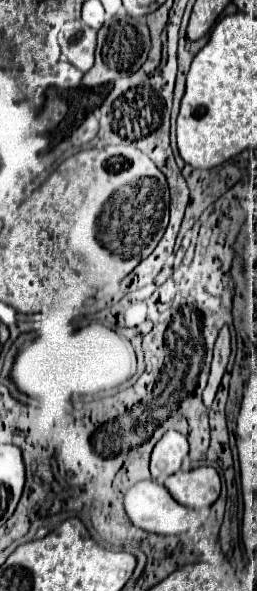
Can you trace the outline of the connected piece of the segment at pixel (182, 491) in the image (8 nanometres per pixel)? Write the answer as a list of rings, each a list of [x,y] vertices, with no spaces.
[[[201,466],[189,472],[175,472],[165,480],[169,494],[183,506],[207,508],[221,494],[221,476],[211,466]]]

